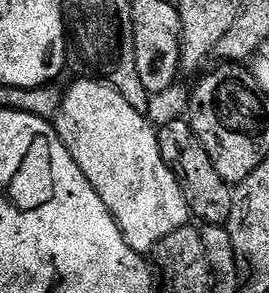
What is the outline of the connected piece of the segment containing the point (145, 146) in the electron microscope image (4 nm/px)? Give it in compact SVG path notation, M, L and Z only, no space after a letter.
M82 78L62 93L60 110L54 115L53 126L58 132L60 142L68 146L68 154L72 154L72 162L84 170L84 178L92 182L92 190L100 194L100 202L108 206L112 218L126 235L128 246L143 254L150 254L154 247L165 245L169 236L176 230L187 227L191 223L190 207L172 174L172 170L164 162L158 145L158 133L155 125L146 121L141 112L132 110L124 98L109 84L97 78Z

